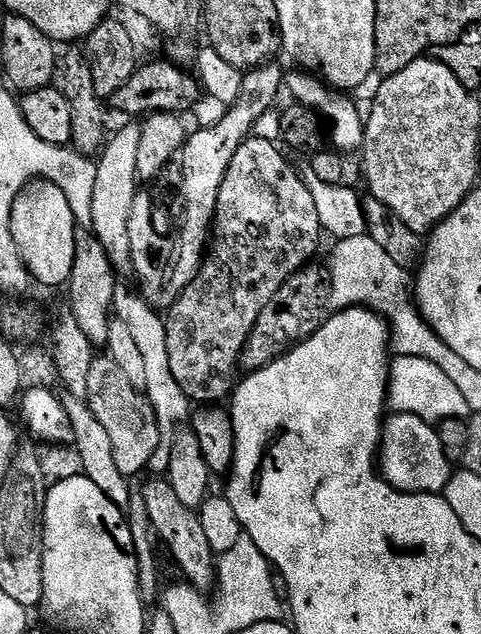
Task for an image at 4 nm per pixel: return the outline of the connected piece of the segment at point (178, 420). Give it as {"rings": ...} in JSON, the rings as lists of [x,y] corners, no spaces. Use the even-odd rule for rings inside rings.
{"rings":[[[118,282],[115,286],[113,296],[113,315],[116,320],[129,329],[133,336],[133,341],[137,342],[141,357],[145,361],[146,384],[144,385],[144,394],[148,402],[155,410],[155,416],[160,428],[160,442],[155,450],[155,456],[150,458],[148,470],[153,475],[160,476],[167,473],[171,457],[173,456],[173,444],[176,442],[178,427],[184,425],[192,416],[192,401],[186,396],[178,380],[174,379],[174,374],[170,369],[170,356],[167,351],[165,319],[149,305],[142,296],[139,296],[134,290]]]}

